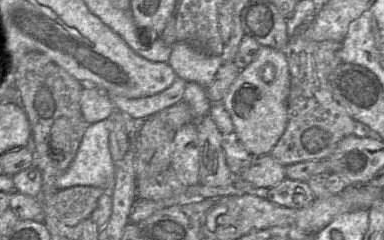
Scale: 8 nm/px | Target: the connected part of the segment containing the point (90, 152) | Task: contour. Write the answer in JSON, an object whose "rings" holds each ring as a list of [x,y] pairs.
{"rings":[[[113,120],[87,125],[75,158],[57,179],[58,190],[72,186],[94,186],[111,194],[115,183],[115,166],[109,150]]]}

